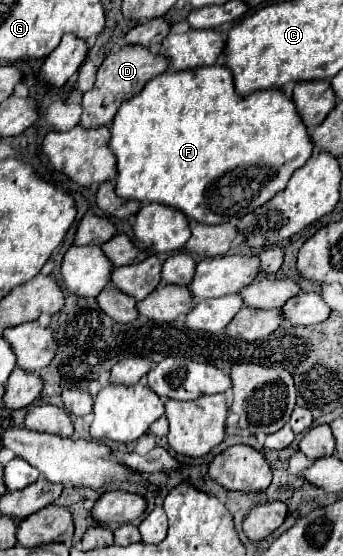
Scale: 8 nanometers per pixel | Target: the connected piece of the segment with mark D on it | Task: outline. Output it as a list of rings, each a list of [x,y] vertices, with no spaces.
[[[127,44],[117,52],[107,54],[107,58],[103,60],[99,72],[97,72],[97,82],[93,86],[93,90],[83,94],[83,116],[81,116],[81,126],[85,128],[99,128],[105,126],[113,120],[113,116],[117,114],[119,106],[133,98],[135,94],[139,94],[143,90],[143,86],[163,74],[169,68],[169,60],[167,56],[159,56],[153,54],[149,48],[137,46],[137,44]]]

